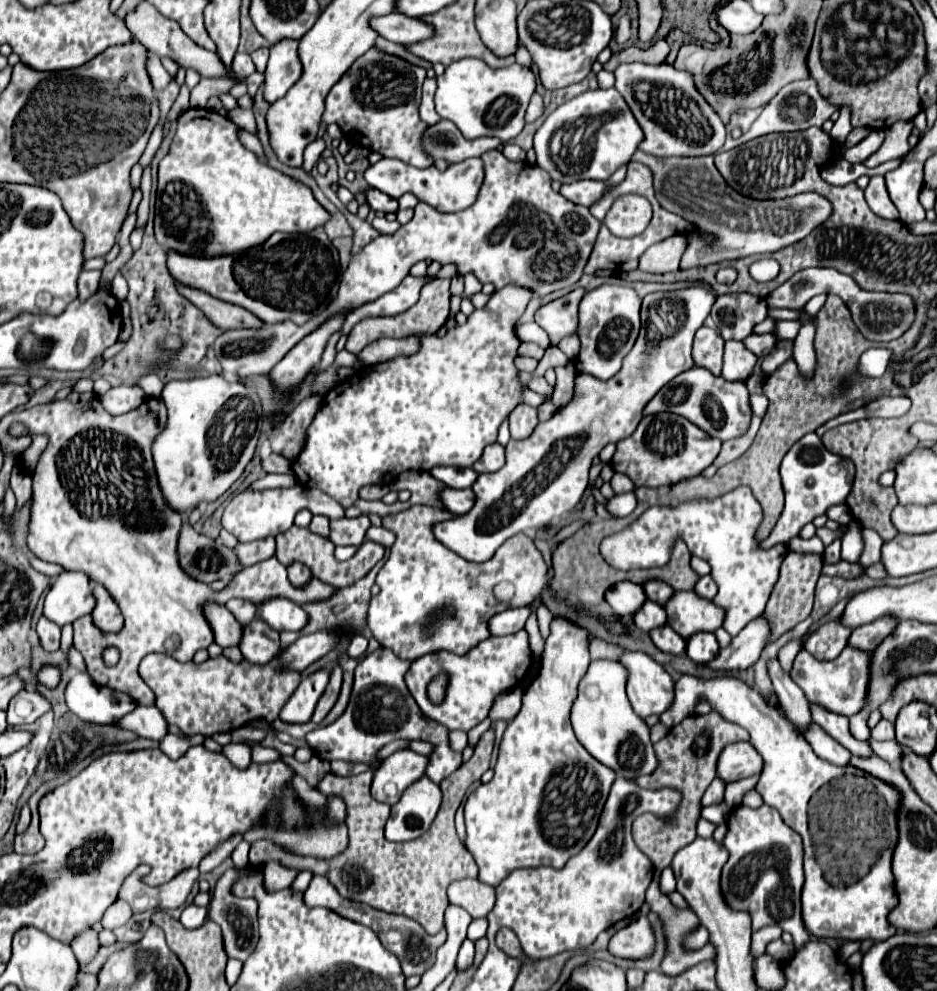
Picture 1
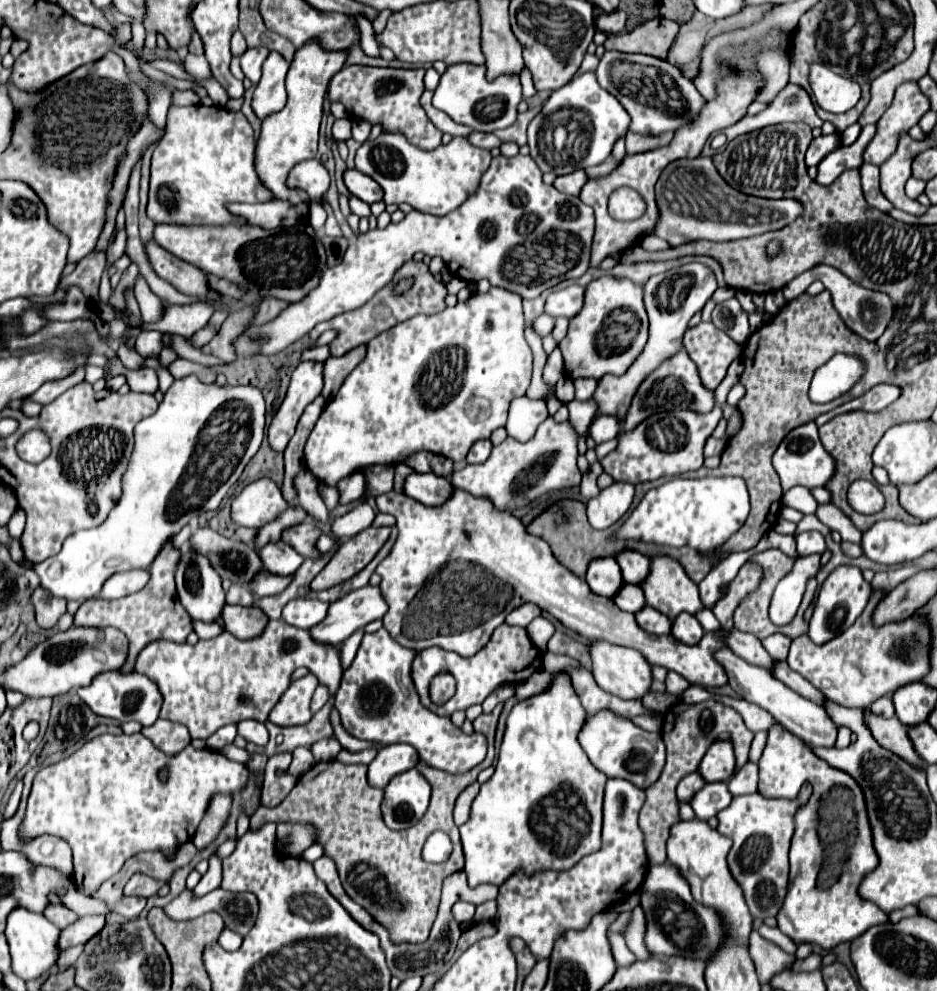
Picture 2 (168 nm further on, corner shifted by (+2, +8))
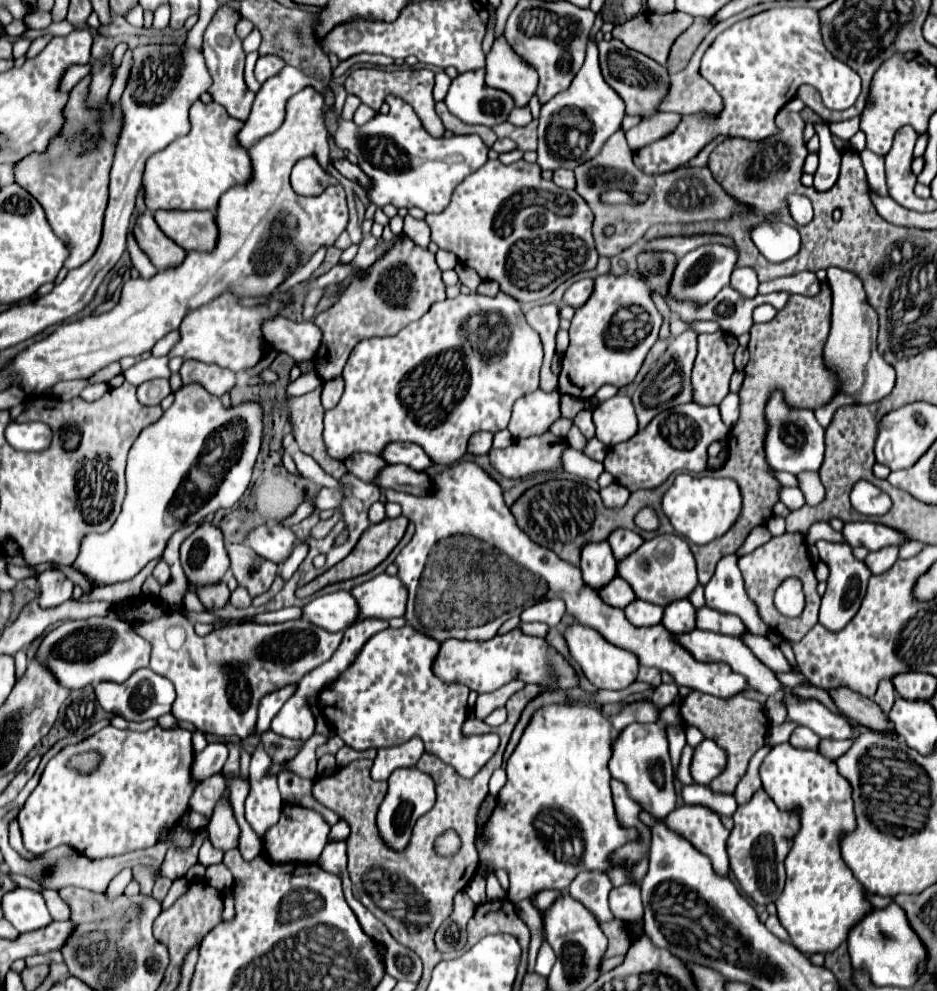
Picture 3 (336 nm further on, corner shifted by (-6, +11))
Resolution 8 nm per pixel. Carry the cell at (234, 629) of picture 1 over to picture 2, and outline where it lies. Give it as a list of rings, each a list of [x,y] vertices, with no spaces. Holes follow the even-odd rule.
[[[183,547],[181,553],[175,581],[185,611],[193,619],[205,623],[219,621],[219,611],[225,607],[225,591],[219,575],[209,565],[207,557],[197,555],[187,547]]]

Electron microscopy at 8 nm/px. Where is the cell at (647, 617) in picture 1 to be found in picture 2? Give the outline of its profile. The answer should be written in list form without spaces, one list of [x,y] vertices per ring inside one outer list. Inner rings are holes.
[[[629,583],[623,585],[623,589],[615,595],[613,601],[621,611],[627,611],[627,613],[637,613],[647,605],[643,589],[639,585],[629,585]]]

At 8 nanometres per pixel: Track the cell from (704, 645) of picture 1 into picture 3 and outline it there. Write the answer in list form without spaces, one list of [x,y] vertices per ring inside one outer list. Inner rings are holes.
[[[675,600],[675,604],[663,608],[661,624],[673,634],[691,632],[695,628],[695,606],[689,600]]]

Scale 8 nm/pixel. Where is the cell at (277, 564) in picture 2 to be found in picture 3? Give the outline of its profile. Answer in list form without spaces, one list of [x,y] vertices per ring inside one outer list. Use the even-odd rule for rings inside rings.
[[[263,524],[263,526],[249,530],[249,534],[245,536],[245,542],[259,556],[281,564],[293,552],[297,536],[281,524]]]

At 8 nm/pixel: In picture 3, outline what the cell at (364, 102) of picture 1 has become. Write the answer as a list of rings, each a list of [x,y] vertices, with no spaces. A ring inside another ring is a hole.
[[[359,68],[353,70],[347,80],[345,80],[345,88],[349,94],[355,94],[361,98],[363,104],[367,104],[373,110],[379,110],[385,94],[397,94],[399,98],[403,98],[407,104],[413,106],[413,110],[417,112],[417,116],[423,122],[423,128],[431,134],[431,136],[443,136],[445,128],[443,122],[439,120],[437,112],[435,112],[435,100],[433,100],[433,78],[435,74],[431,70],[375,70],[375,68]]]

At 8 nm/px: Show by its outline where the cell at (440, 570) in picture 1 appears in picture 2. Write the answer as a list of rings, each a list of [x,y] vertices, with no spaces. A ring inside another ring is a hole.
[[[454,487],[453,497],[439,507],[427,507],[407,495],[395,495],[393,491],[375,497],[375,501],[381,513],[397,517],[397,541],[375,571],[383,579],[379,589],[389,605],[387,615],[383,615],[383,627],[405,647],[423,651],[437,645],[461,657],[471,657],[491,639],[493,631],[505,621],[511,609],[531,601],[585,639],[633,647],[641,651],[651,665],[667,667],[683,675],[689,683],[699,683],[703,687],[721,687],[727,683],[727,673],[715,659],[715,651],[723,649],[723,639],[719,639],[719,635],[705,633],[701,643],[691,647],[679,643],[671,635],[659,637],[643,631],[631,613],[619,611],[613,599],[595,595],[585,581],[553,559],[543,539],[529,535],[517,517],[495,511],[489,499],[473,497]],[[465,525],[473,525],[469,537],[465,535]],[[409,621],[411,637],[405,637],[405,625],[409,625]]]

